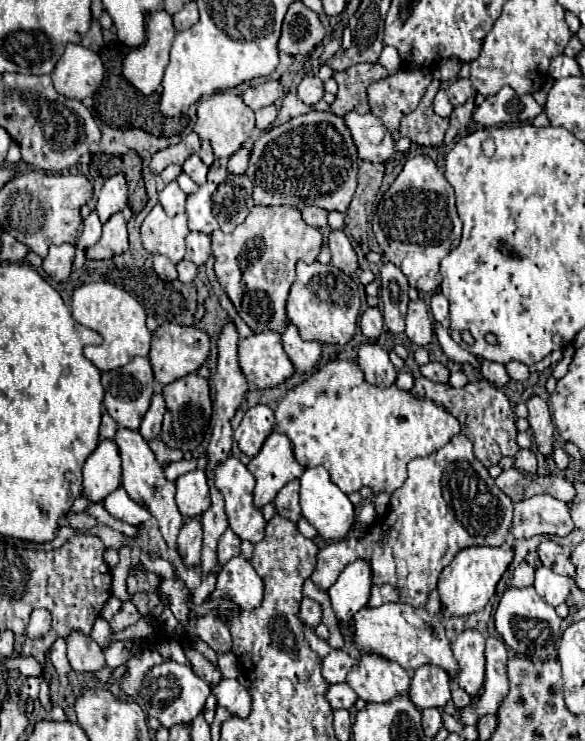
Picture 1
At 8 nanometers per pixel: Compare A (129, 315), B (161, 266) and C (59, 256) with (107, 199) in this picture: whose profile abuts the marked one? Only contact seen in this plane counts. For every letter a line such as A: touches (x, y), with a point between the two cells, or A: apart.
A: apart
B: apart
C: apart

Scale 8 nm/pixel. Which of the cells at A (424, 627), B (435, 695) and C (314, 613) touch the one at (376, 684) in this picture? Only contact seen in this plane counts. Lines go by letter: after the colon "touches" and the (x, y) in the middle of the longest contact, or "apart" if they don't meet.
A: touches (385, 659)
B: touches (409, 686)
C: apart

